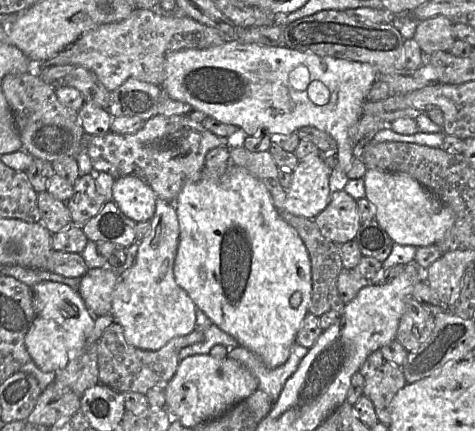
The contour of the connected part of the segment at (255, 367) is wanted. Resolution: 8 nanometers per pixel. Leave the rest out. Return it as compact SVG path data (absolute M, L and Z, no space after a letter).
M295 343L288 360L276 368L268 367L258 356L241 345L228 351L228 357L246 367L257 379L258 389L267 393L275 402L309 349Z

